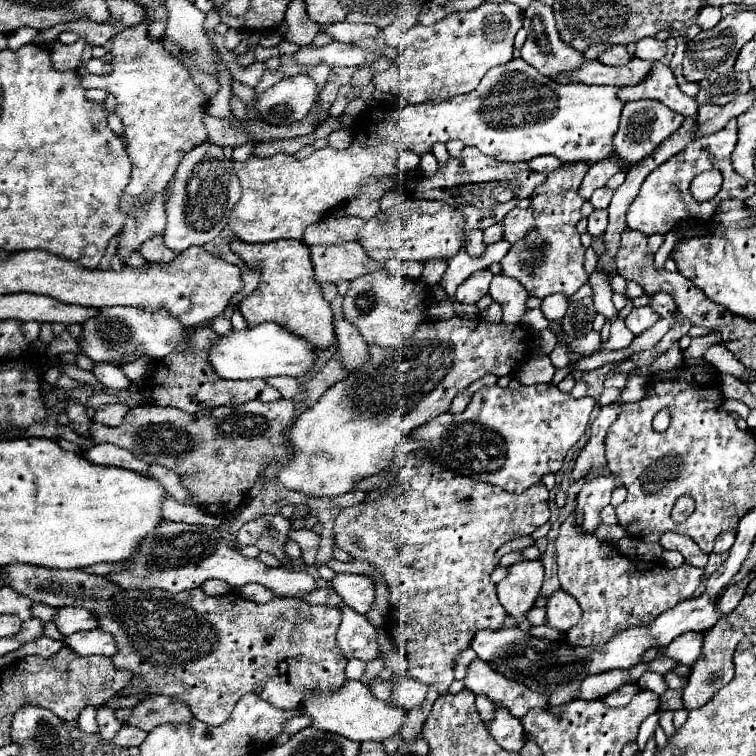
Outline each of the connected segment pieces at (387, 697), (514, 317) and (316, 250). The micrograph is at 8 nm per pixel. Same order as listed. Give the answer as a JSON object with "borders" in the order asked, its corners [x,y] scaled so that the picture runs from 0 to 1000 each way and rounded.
{"borders":[[[[496,896],[496,898],[488,901],[488,909],[491,909],[491,917],[499,925],[507,925],[509,930],[517,930],[517,903],[501,901],[501,896]]],[[[655,364],[647,380],[647,390],[665,406],[665,427],[687,427],[687,422],[697,411],[697,385],[692,385],[684,369]]],[[[472,319],[446,324],[411,324],[409,332],[419,374],[446,374],[451,369],[467,372],[478,364],[504,356],[504,348],[493,345]]]]}

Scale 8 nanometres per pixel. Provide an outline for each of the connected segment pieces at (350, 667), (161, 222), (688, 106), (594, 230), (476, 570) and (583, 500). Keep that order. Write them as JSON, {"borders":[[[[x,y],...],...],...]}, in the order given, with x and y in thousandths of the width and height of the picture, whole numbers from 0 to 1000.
{"borders":[[[[463,872],[456,884],[456,893],[460,898],[475,899],[481,890],[484,877],[475,872]]],[[[197,25],[184,33],[171,36],[149,49],[149,97],[142,99],[142,115],[155,131],[152,149],[157,152],[165,184],[168,205],[173,210],[173,239],[163,253],[160,274],[168,282],[168,295],[163,298],[163,313],[157,316],[160,345],[184,329],[189,316],[216,308],[218,300],[218,274],[216,253],[226,239],[237,213],[255,194],[274,184],[274,171],[269,165],[271,144],[276,131],[258,110],[250,91],[239,83],[234,73],[221,67],[218,57],[197,49]]],[[[866,81],[861,94],[856,97],[856,102],[851,107],[845,107],[843,112],[827,112],[827,115],[819,115],[819,123],[816,128],[829,136],[829,134],[843,134],[843,131],[866,131],[866,134],[874,134],[877,139],[882,139],[885,144],[911,155],[911,152],[919,152],[925,139],[919,136],[917,128],[909,128],[898,112],[896,112],[896,104],[890,99],[890,94]]],[[[787,276],[779,284],[779,300],[776,300],[776,306],[784,313],[792,313],[795,308],[800,308],[800,300],[803,300],[803,276]]],[[[541,599],[507,660],[478,664],[448,679],[443,689],[443,718],[464,737],[493,745],[517,779],[519,817],[512,824],[512,835],[520,848],[536,858],[538,893],[562,906],[573,906],[581,919],[594,917],[602,866],[623,851],[631,835],[660,832],[668,819],[668,806],[657,792],[655,774],[647,769],[649,755],[657,750],[655,729],[665,718],[700,708],[724,692],[729,681],[724,663],[726,647],[718,639],[700,644],[689,655],[676,655],[663,644],[586,623],[570,610]]],[[[813,626],[790,628],[771,639],[766,655],[763,655],[763,687],[771,702],[784,705],[795,694],[792,673],[806,668],[808,652],[813,644],[821,642],[821,631]]]]}

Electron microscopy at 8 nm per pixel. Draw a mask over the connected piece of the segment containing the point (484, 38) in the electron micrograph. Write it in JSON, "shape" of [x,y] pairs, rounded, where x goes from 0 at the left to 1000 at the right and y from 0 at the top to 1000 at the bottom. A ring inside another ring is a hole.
{"shape":[[[639,4],[623,15],[594,17],[567,36],[544,36],[525,62],[526,126],[552,139],[623,123],[649,89],[679,78],[679,52],[689,30],[692,15],[679,4]]]}

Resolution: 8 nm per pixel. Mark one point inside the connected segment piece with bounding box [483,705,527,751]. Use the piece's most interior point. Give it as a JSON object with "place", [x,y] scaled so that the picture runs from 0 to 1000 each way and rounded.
{"place":[667,963]}

